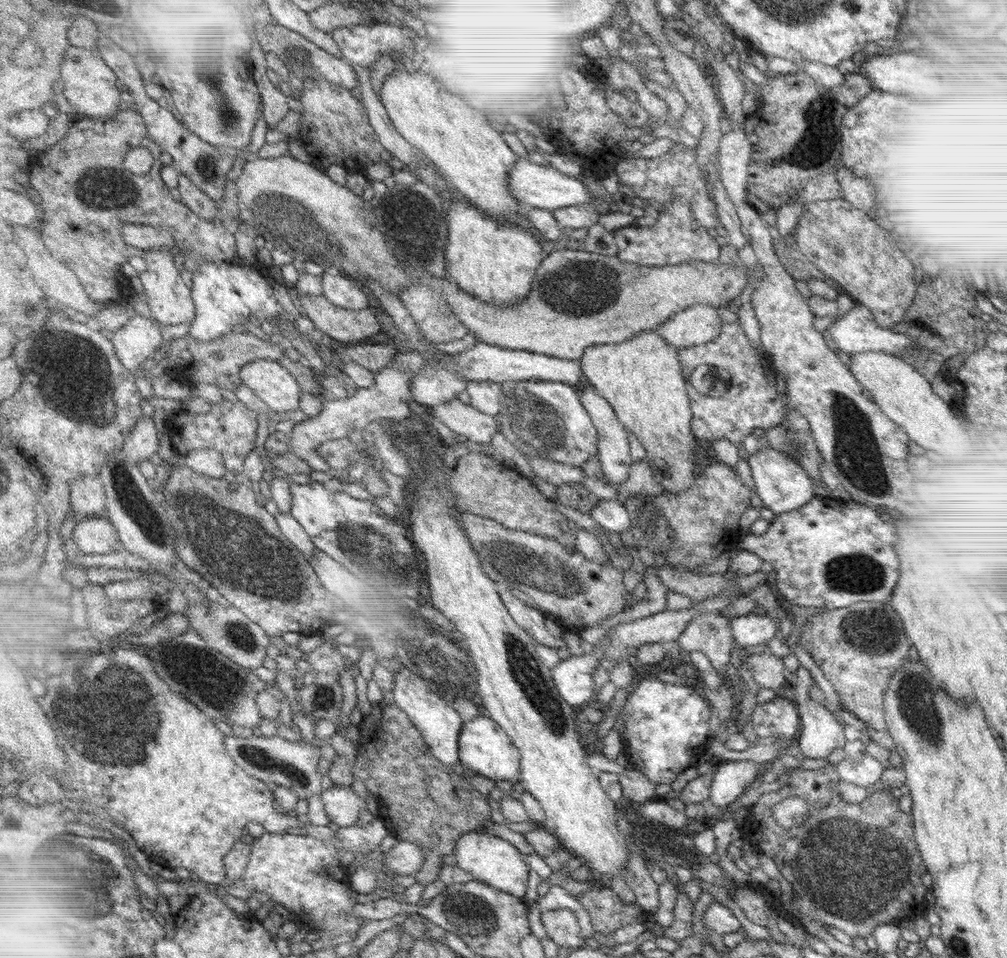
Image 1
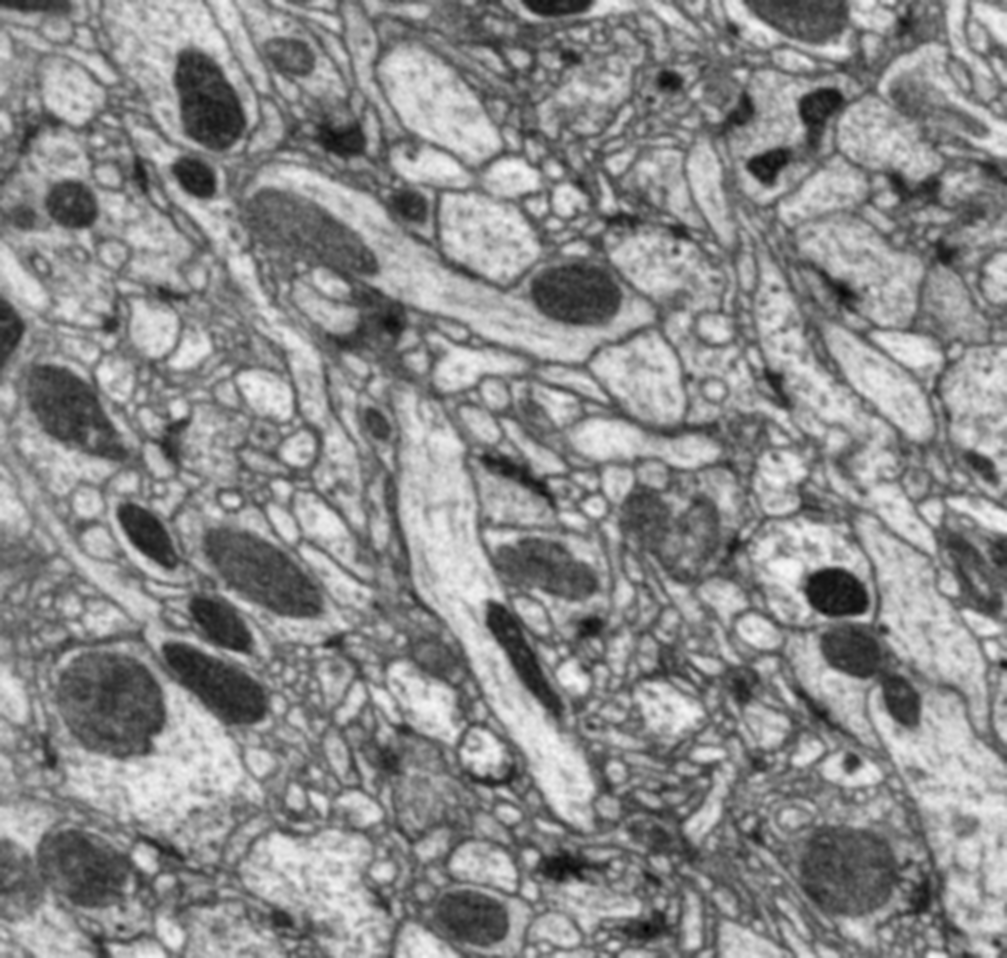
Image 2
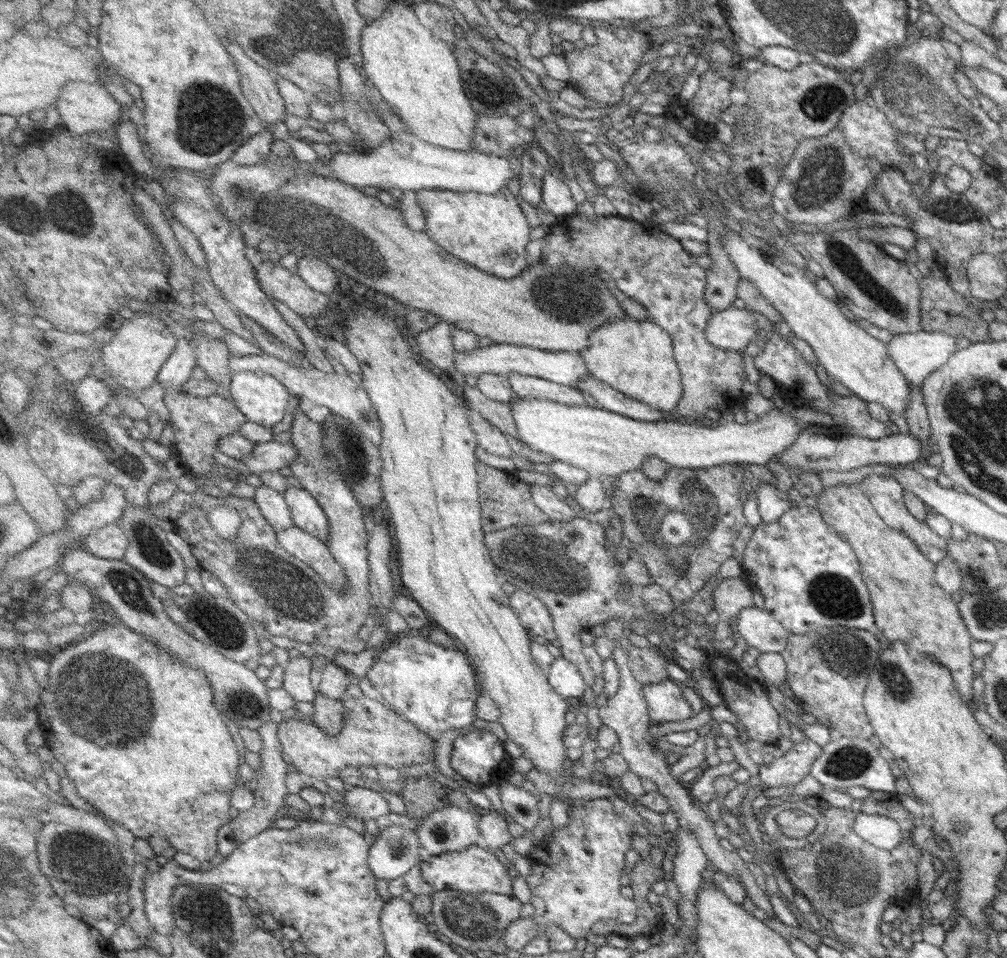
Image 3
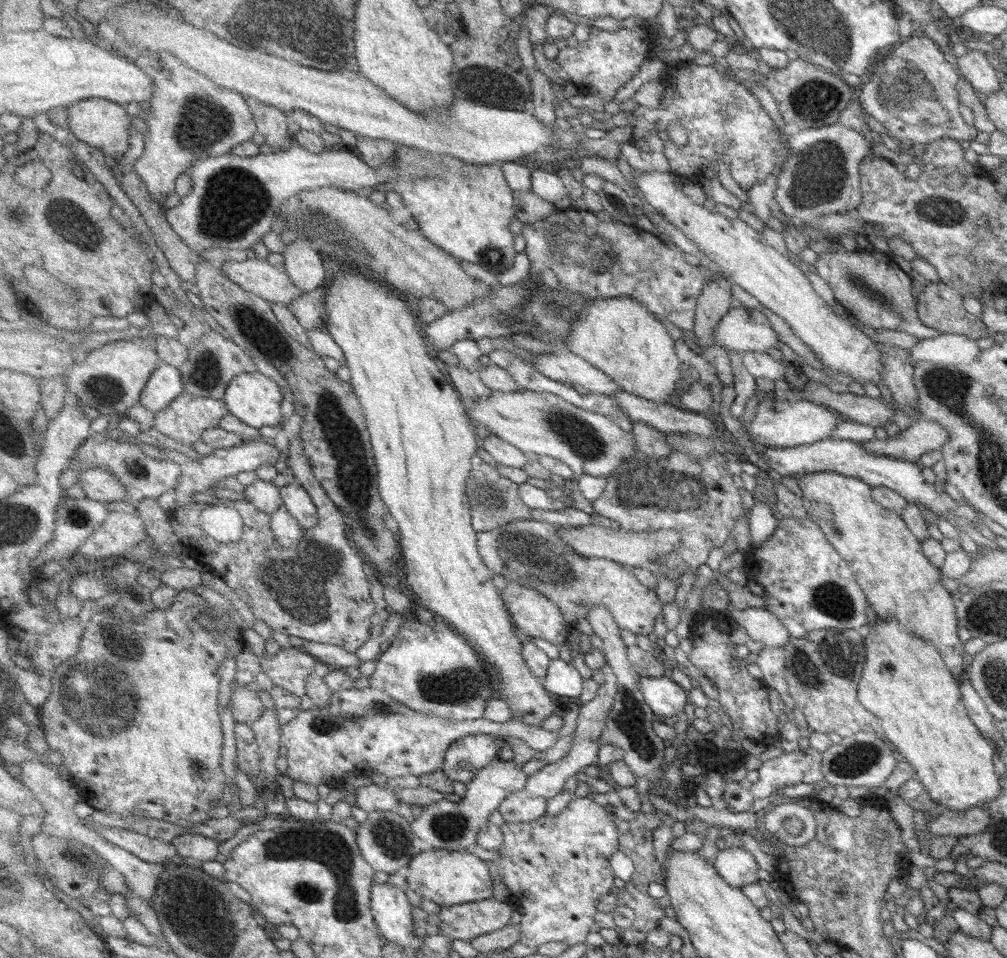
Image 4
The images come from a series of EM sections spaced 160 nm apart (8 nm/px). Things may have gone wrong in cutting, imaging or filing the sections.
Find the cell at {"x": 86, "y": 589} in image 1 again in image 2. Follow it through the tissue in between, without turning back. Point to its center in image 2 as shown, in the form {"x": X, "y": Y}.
{"x": 101, "y": 620}

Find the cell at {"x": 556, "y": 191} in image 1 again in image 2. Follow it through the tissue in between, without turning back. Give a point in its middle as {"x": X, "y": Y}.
{"x": 511, "y": 177}

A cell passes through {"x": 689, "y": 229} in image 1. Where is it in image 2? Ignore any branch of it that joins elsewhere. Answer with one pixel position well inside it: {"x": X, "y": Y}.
{"x": 659, "y": 261}

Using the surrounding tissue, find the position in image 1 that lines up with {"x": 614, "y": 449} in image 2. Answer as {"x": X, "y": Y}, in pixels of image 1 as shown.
{"x": 608, "y": 444}

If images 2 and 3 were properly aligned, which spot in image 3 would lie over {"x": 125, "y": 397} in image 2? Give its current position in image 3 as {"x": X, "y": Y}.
{"x": 125, "y": 397}

